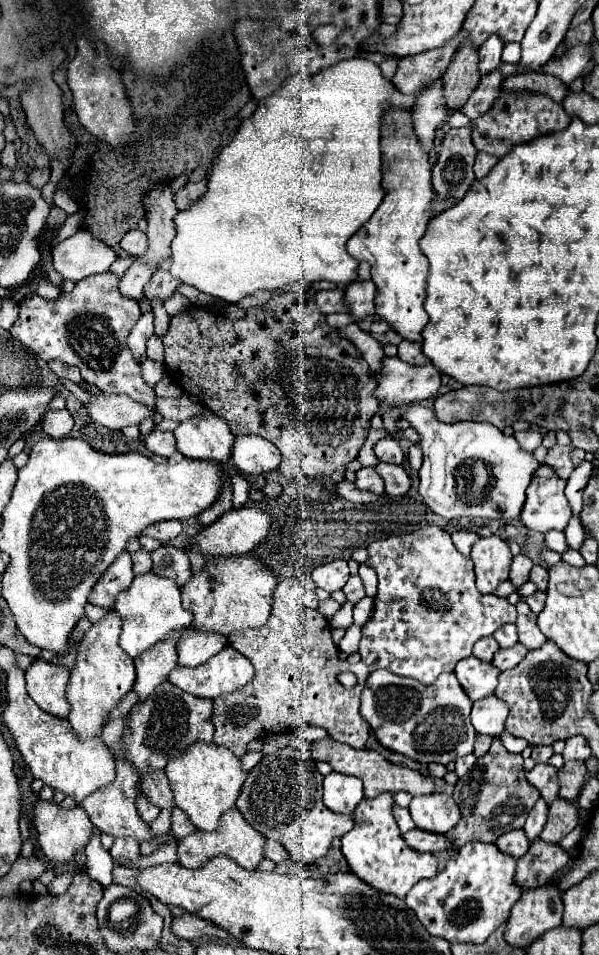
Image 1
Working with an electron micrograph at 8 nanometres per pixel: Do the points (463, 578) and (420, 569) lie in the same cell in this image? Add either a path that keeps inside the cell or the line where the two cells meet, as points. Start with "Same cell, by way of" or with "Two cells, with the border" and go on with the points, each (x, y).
Same cell, by way of (442, 566)

